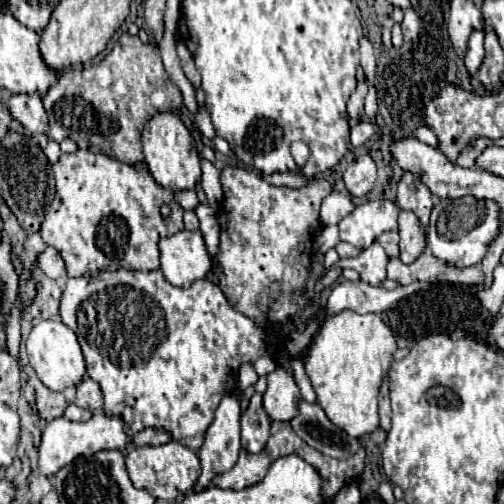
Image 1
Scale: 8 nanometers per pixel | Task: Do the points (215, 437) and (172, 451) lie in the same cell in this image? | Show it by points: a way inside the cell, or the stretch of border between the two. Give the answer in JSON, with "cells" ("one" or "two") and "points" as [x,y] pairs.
{"cells":"two","points":[[193,491],[194,486],[196,486],[196,482],[198,482],[198,478],[201,474],[201,464],[197,452]]}

